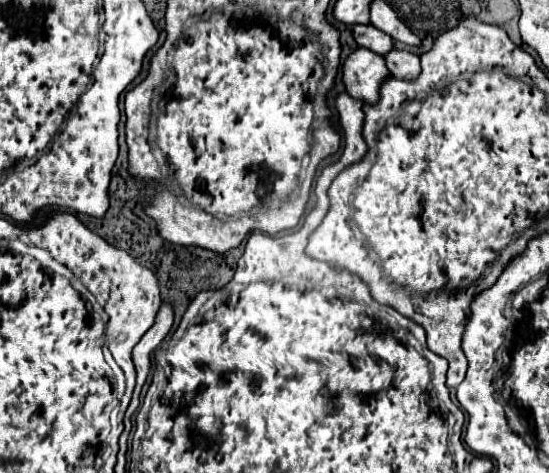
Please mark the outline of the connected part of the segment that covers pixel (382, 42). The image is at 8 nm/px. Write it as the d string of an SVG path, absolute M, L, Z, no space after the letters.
M354 24L352 34L354 34L354 40L356 40L358 46L368 48L368 50L380 54L380 56L384 56L392 48L392 38L388 38L388 34L374 28L372 24L368 24L368 26Z

